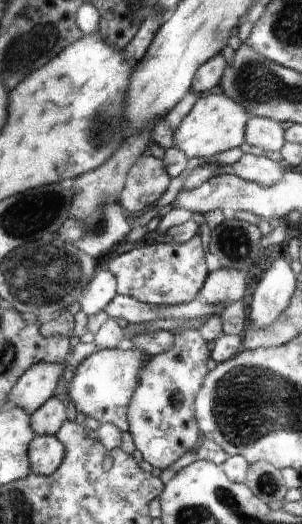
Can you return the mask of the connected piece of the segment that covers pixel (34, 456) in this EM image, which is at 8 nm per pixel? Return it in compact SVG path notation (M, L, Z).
M42 435L33 438L29 445L29 462L35 475L48 476L62 464L65 448L54 436Z

